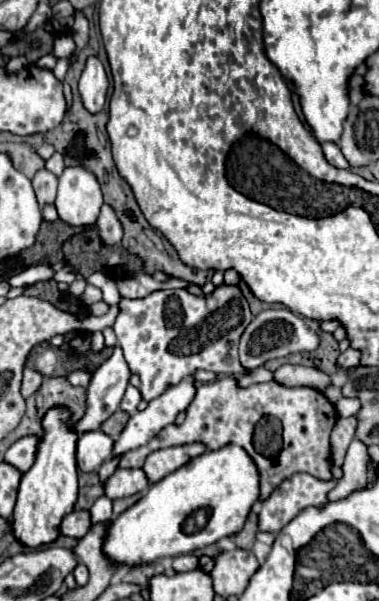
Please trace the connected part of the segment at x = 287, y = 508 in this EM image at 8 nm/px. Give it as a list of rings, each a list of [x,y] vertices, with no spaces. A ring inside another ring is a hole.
[[[294,474],[284,480],[264,502],[258,516],[258,530],[278,534],[290,520],[308,506],[324,508],[328,504],[328,492],[336,486],[336,480],[318,480],[310,474]]]

